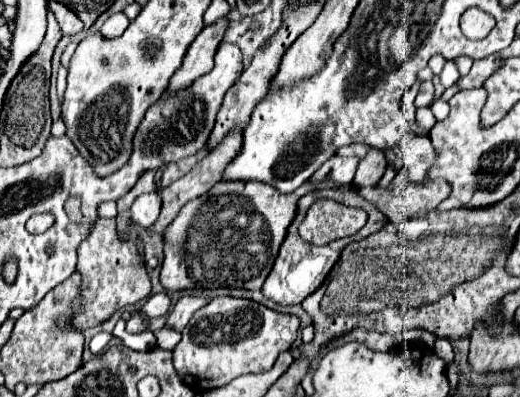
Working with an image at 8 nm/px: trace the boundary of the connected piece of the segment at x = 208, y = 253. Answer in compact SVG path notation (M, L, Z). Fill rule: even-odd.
M223 180L207 194L183 206L179 216L163 232L163 268L161 284L167 292L187 288L245 288L259 290L269 276L287 228L297 214L301 196L323 190L339 188L335 182L325 180L315 186L311 180L301 184L291 194L281 194L263 182Z

